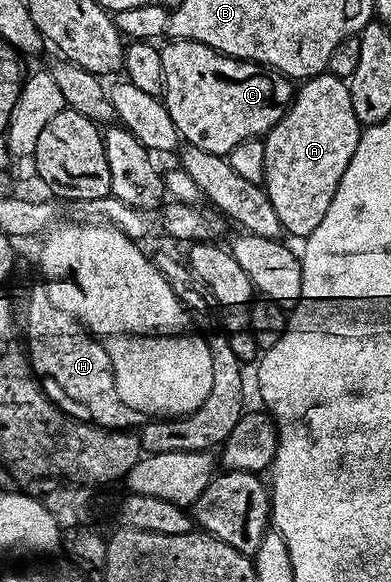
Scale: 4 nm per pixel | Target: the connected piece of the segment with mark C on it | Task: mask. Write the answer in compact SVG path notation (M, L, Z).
M199 42L167 43L161 47L164 103L179 135L189 145L228 156L236 144L265 136L286 115L296 93L286 75L256 62L230 58Z

